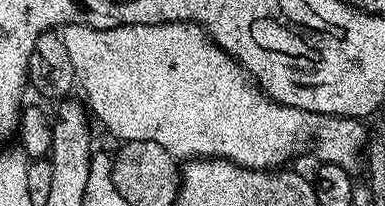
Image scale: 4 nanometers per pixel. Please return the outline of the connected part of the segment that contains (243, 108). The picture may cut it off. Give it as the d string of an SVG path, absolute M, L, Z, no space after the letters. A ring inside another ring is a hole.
M165 22L164 24L152 24L151 26L136 24L135 26L117 26L107 30L97 30L91 26L63 26L60 33L64 40L64 48L68 48L68 56L72 56L72 68L74 69L77 85L80 90L82 86L83 92L86 93L84 102L89 113L95 119L98 117L122 142L148 140L152 144L160 144L160 148L167 150L175 160L193 160L199 156L213 156L227 158L227 160L235 162L238 166L249 167L250 170L268 170L281 167L283 164L289 163L286 162L289 158L304 153L306 146L311 146L314 149L314 154L318 157L317 161L319 163L331 162L349 171L355 169L354 165L357 162L359 165L360 155L364 150L364 138L362 142L363 123L359 119L335 118L333 114L313 114L312 112L304 112L300 108L292 108L279 102L273 102L251 81L246 71L241 69L230 55L225 54L211 40L210 35L202 27L196 26L192 22Z

